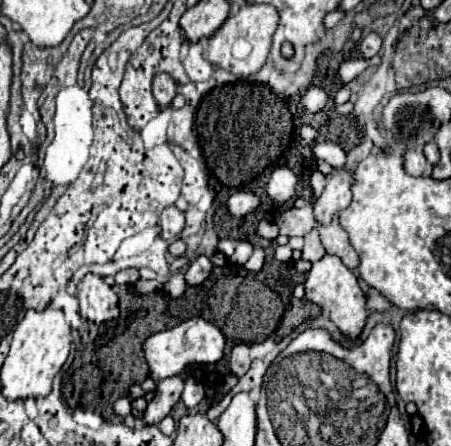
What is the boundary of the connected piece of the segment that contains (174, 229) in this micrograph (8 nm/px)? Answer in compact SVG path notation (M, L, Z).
M168 206L160 214L160 228L162 228L162 238L164 240L180 236L180 232L184 228L184 214L176 206Z

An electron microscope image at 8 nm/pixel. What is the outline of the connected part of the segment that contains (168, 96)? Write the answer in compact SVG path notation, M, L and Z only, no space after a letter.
M166 72L156 74L152 80L152 94L154 94L160 108L170 106L172 98L176 96L176 82L172 80L172 76Z

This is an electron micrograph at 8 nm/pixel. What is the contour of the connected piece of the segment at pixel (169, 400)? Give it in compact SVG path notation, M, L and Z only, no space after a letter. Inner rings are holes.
M178 376L162 380L158 384L158 388L156 388L154 400L148 402L148 408L146 408L144 416L142 416L142 424L146 424L146 426L160 424L160 420L164 416L168 416L168 412L172 410L172 406L180 400L182 388L184 388L184 382Z

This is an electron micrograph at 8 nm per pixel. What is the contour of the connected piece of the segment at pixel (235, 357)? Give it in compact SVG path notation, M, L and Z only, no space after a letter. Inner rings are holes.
M239 343L232 348L232 354L230 354L230 370L232 370L232 374L236 374L236 376L246 374L251 362L248 345Z

